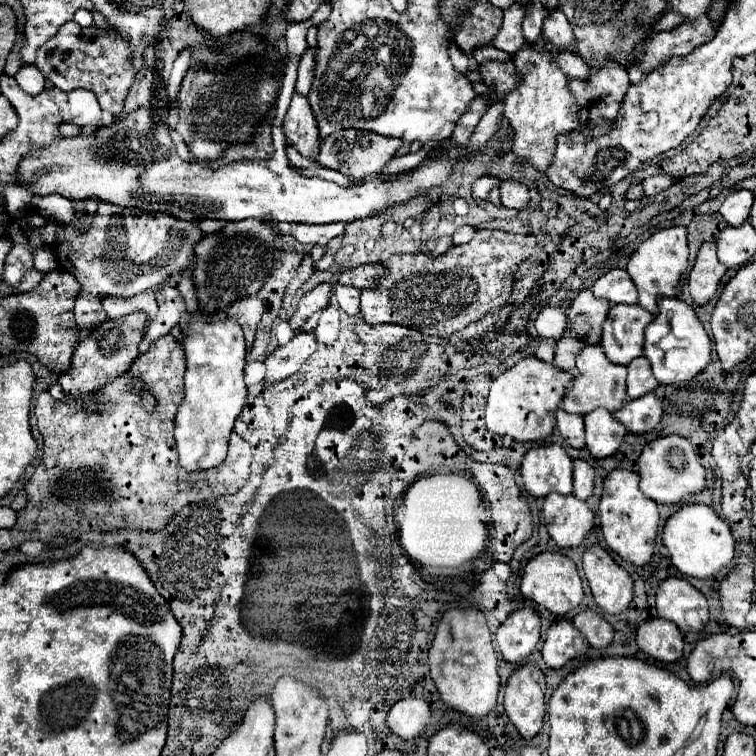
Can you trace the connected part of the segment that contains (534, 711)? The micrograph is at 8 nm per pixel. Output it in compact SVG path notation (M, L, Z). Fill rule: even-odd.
M532 663L516 669L504 691L504 709L524 739L532 739L544 725L546 681L542 669Z

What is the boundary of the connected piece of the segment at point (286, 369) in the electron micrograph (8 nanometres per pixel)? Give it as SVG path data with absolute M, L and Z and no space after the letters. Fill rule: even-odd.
M296 333L294 339L274 353L270 353L264 361L266 365L266 385L274 385L294 375L302 363L316 351L316 339L312 333Z

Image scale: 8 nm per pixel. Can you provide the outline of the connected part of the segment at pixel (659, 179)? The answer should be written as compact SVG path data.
M654 175L654 177L648 177L648 179L642 181L642 185L644 185L644 193L646 193L648 197L650 197L650 195L658 195L658 193L662 193L664 189L672 187L674 183L676 183L676 179L670 177L670 175Z

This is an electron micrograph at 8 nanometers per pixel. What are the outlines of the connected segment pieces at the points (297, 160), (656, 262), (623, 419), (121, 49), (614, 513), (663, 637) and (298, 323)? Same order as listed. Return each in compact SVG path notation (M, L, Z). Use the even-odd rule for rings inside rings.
M288 145L286 153L288 153L288 159L290 159L290 167L292 167L296 173L300 173L300 175L328 179L328 181L334 181L334 183L338 183L338 185L350 185L350 183L352 183L352 179L344 177L342 173L336 173L336 171L332 171L332 169L324 169L320 163L308 161L308 159L302 157L292 145Z
M668 227L646 241L640 243L640 247L632 253L626 271L630 273L636 289L638 289L638 303L652 315L658 313L656 299L658 295L664 297L676 297L680 291L680 281L686 275L688 269L688 243L686 243L686 227Z
M646 393L644 397L630 399L622 411L616 411L614 417L630 431L630 433L648 433L654 431L662 417L662 403L654 393Z
M76 21L64 23L58 29L56 37L52 37L48 43L44 43L38 49L36 65L48 81L52 81L56 87L60 87L64 91L82 87L82 89L96 93L100 107L104 111L112 113L114 117L118 117L122 113L124 99L126 99L128 89L134 83L134 75L136 75L128 43L124 41L124 37L118 31L114 31L114 29L102 31L96 25L80 27Z
M626 469L612 471L604 479L604 491L602 491L598 511L600 511L600 527L608 547L616 551L624 561L644 567L650 563L654 555L654 543L658 537L658 507L656 501L648 499L640 491L638 481L640 477L632 471Z
M652 617L638 627L636 643L642 653L660 663L678 661L684 649L684 639L680 629L676 629L672 621L664 621L660 617Z
M322 283L314 291L306 293L302 297L296 313L290 317L290 327L292 329L302 327L308 321L308 317L312 317L316 311L324 309L330 303L330 295L332 295L332 285L330 283Z

